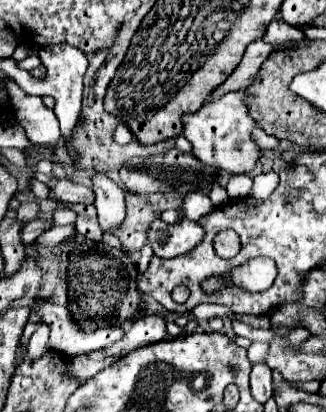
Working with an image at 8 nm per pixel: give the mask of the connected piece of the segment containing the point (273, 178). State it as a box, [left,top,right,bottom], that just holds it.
[250,169,278,199]

